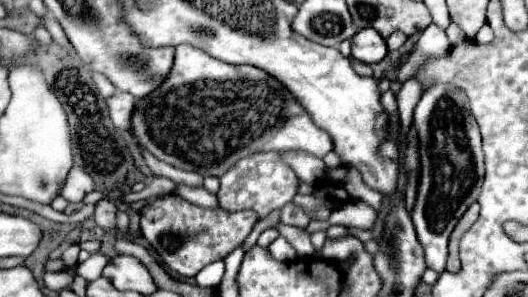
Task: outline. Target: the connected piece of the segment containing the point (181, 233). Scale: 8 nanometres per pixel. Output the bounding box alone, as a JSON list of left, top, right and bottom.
[140,195,258,277]

